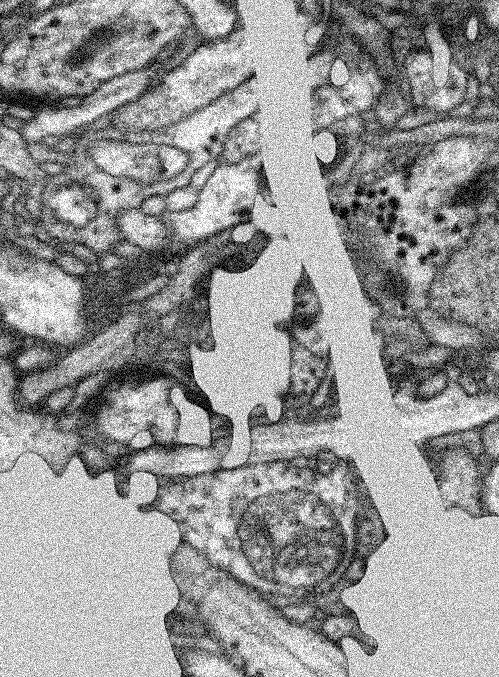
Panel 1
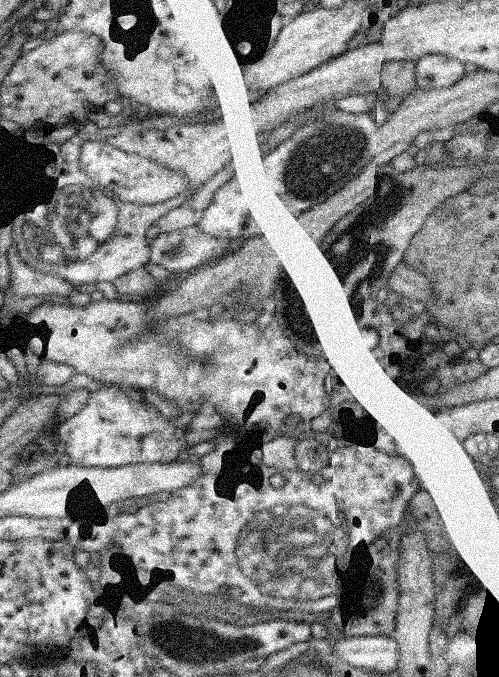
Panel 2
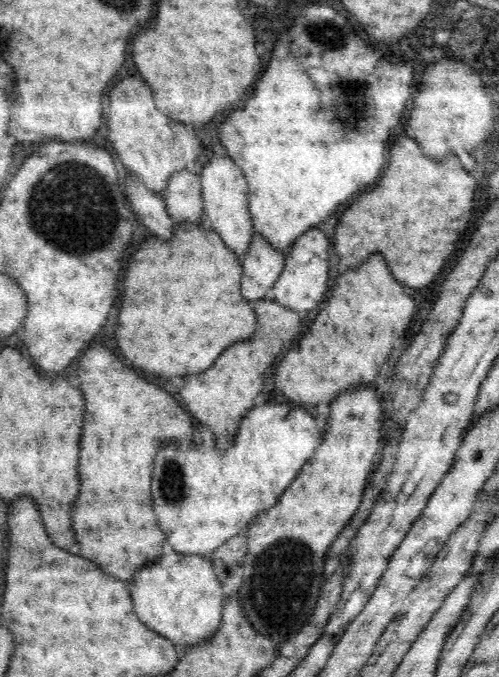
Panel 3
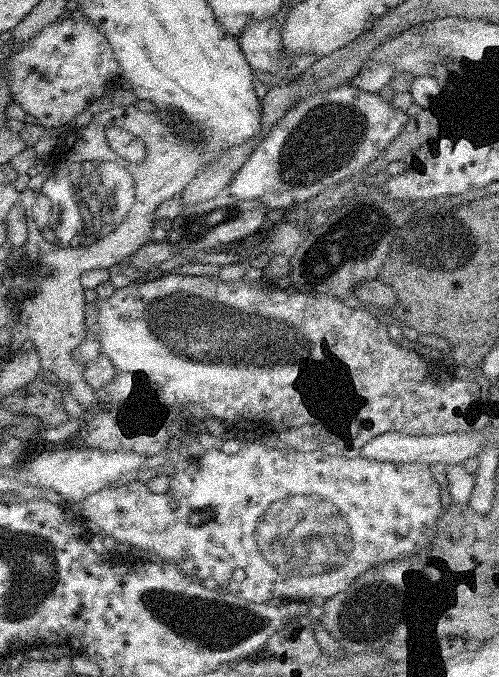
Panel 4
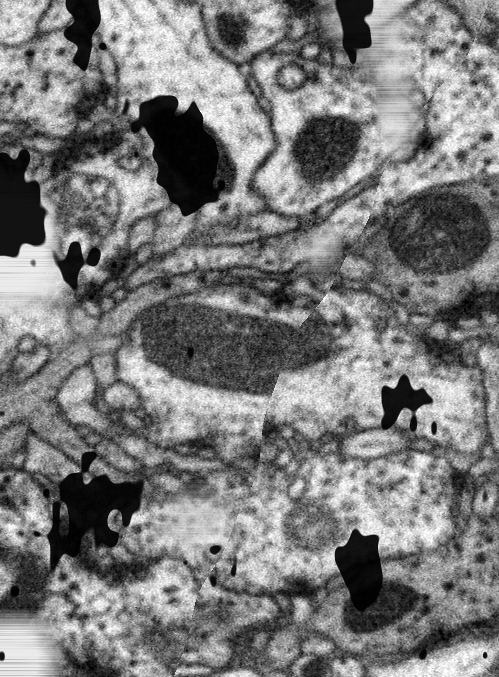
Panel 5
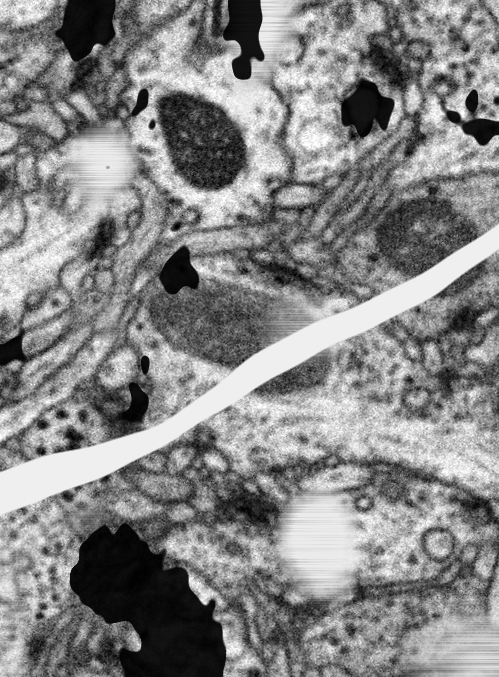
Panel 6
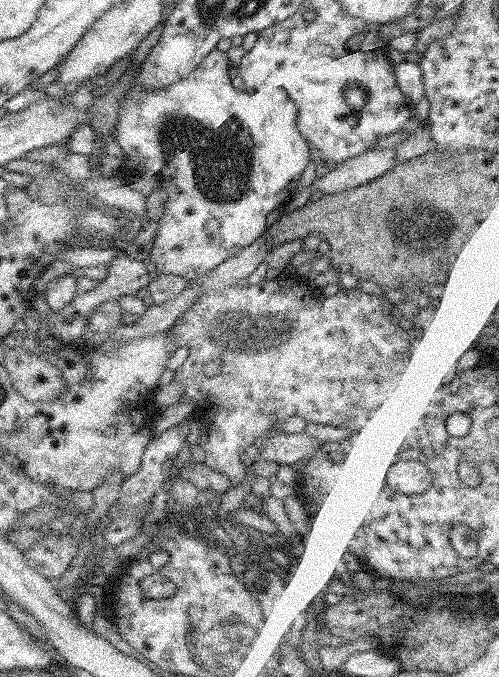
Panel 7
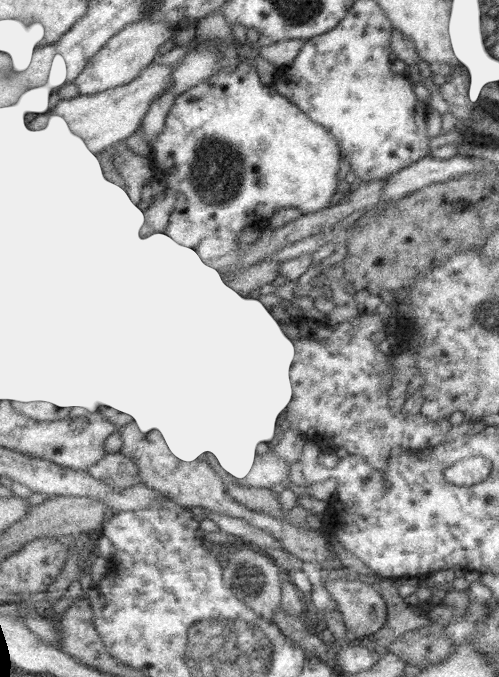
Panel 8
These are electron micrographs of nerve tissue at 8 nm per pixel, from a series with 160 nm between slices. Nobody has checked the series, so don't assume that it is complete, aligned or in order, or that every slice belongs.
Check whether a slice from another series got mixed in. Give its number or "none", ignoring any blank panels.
3

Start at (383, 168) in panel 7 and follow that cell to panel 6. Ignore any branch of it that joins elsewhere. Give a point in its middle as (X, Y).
(294, 196)

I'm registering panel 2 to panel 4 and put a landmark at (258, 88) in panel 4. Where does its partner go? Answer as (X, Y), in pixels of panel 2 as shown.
(266, 97)

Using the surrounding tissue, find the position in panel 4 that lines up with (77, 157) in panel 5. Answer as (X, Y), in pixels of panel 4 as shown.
(83, 145)

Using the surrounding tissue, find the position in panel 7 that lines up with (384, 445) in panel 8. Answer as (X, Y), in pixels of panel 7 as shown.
(409, 447)

